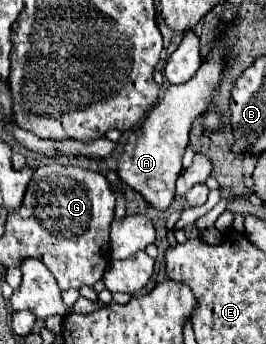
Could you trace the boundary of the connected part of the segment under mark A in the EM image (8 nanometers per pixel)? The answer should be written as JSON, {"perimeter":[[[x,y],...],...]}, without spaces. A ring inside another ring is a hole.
{"perimeter":[[[221,47],[213,49],[213,53],[199,67],[199,71],[195,73],[193,79],[189,79],[187,83],[181,83],[181,85],[169,85],[165,95],[157,101],[157,105],[151,109],[151,113],[143,121],[143,125],[129,135],[121,155],[117,159],[119,179],[127,187],[137,191],[157,211],[165,211],[173,201],[175,181],[181,173],[181,157],[189,143],[191,123],[199,115],[203,115],[209,101],[213,99],[217,85],[221,83],[223,67],[225,67],[221,61],[223,55],[225,55],[225,49],[221,49]]]}

